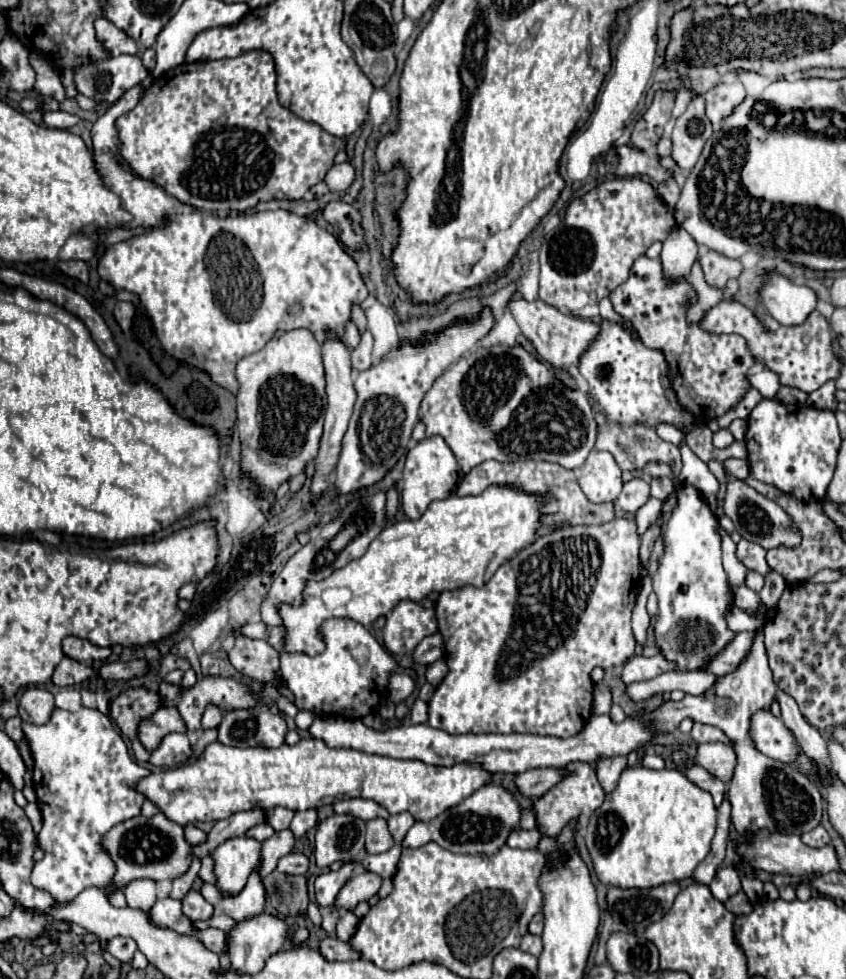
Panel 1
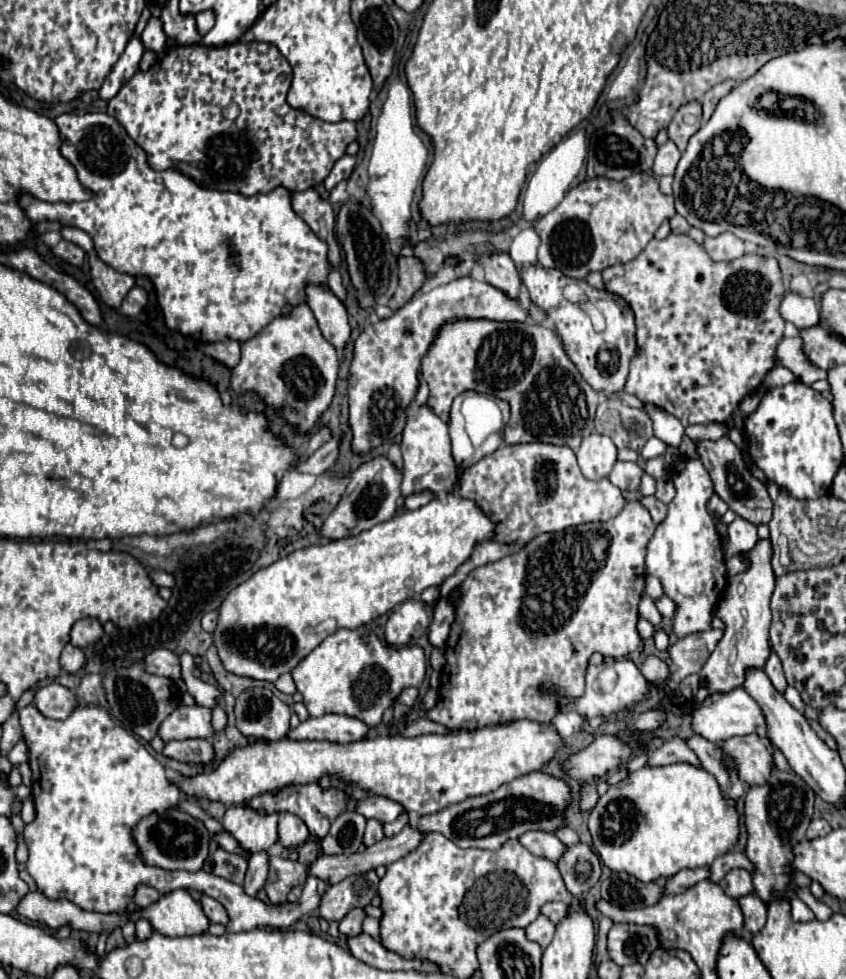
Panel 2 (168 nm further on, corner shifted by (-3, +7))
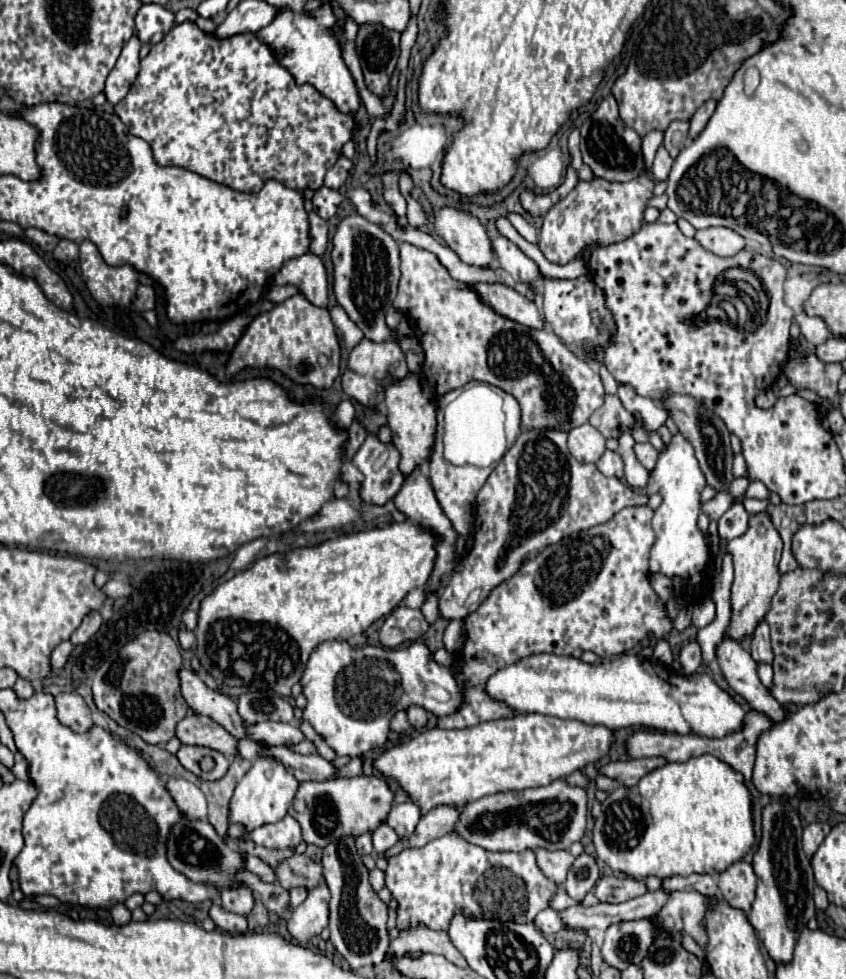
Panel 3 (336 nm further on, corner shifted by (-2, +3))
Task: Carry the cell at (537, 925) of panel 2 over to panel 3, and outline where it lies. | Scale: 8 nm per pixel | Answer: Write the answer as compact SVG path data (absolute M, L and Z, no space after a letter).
M547 908L547 910L541 910L535 918L535 926L543 932L543 934L555 934L563 928L563 922L559 918L559 912L555 912L553 908Z

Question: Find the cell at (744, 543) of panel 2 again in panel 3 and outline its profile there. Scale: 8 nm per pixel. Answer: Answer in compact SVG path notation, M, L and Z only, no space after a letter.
M733 502L731 508L719 518L719 536L723 540L733 540L739 534L743 534L743 530L747 530L747 510L743 508L741 502Z

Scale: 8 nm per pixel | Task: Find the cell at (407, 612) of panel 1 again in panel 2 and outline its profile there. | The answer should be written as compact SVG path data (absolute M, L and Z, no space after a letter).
M406 600L394 608L386 622L386 642L392 646L406 646L410 640L426 634L432 620L434 606L420 600Z

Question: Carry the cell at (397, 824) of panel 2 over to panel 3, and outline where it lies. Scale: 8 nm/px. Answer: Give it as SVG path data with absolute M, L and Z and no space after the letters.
M383 824L373 832L373 850L375 854L383 854L387 848L391 848L397 842L397 834L395 830L391 830L391 826Z

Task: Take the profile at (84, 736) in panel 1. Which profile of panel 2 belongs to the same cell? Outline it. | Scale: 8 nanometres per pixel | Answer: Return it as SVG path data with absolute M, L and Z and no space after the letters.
M32 704L26 706L26 708L22 708L18 714L20 714L20 724L22 724L24 740L26 740L28 750L30 750L30 762L28 762L28 764L30 764L30 768L32 768L32 792L34 792L34 804L36 804L36 818L34 818L32 824L26 824L26 828L24 828L24 840L26 840L26 846L28 846L28 850L30 850L30 856L28 856L28 862L26 862L26 870L28 870L30 876L34 878L38 890L42 890L48 898L52 898L52 900L64 898L64 900L76 902L76 904L78 904L80 908L84 908L84 910L92 910L92 908L94 908L96 912L124 912L126 906L128 906L128 902L132 902L134 888L136 888L140 882L142 882L142 884L148 884L148 886L154 886L160 894L168 894L168 892L178 890L178 888L194 888L194 890L198 890L198 892L202 892L202 894L212 896L214 900L218 900L218 902L228 910L230 922L226 924L226 932L248 932L248 930L254 930L254 928L260 928L260 926L274 928L274 930L286 930L286 928L290 928L294 922L298 922L302 916L314 914L316 908L320 906L320 900L322 900L320 894L326 892L328 884L326 884L324 880L316 878L316 876L310 876L310 878L306 880L306 884L304 884L304 888L302 888L300 900L296 900L296 902L286 902L286 904L278 904L278 906L276 906L276 904L264 904L262 900L258 900L258 898L254 898L254 896L248 896L242 886L238 886L238 884L234 884L234 882L230 882L230 880L224 880L224 878L206 874L206 872L202 872L202 870L188 874L188 872L168 872L168 870L160 870L160 868L154 868L154 866L144 866L144 864L140 862L140 858L138 858L136 844L132 842L132 836L130 836L132 826L134 826L140 818L144 818L144 816L148 816L148 814L152 814L152 812L176 808L176 804L180 802L180 790L176 790L176 786L172 786L172 784L168 782L166 772L164 772L164 766L162 766L156 758L152 758L150 752L148 752L130 732L126 732L122 726L118 726L118 724L110 718L110 714L108 714L100 704L76 706L74 712L72 712L66 720L48 720L48 718L44 718Z

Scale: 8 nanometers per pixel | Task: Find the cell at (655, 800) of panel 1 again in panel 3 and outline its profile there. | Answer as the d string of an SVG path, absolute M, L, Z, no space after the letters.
M705 754L689 758L687 762L667 762L651 774L645 774L635 786L619 786L605 798L601 804L601 816L595 820L593 844L597 856L613 872L625 872L633 878L723 872L733 862L741 860L755 844L751 792L745 786L743 774L715 756Z

